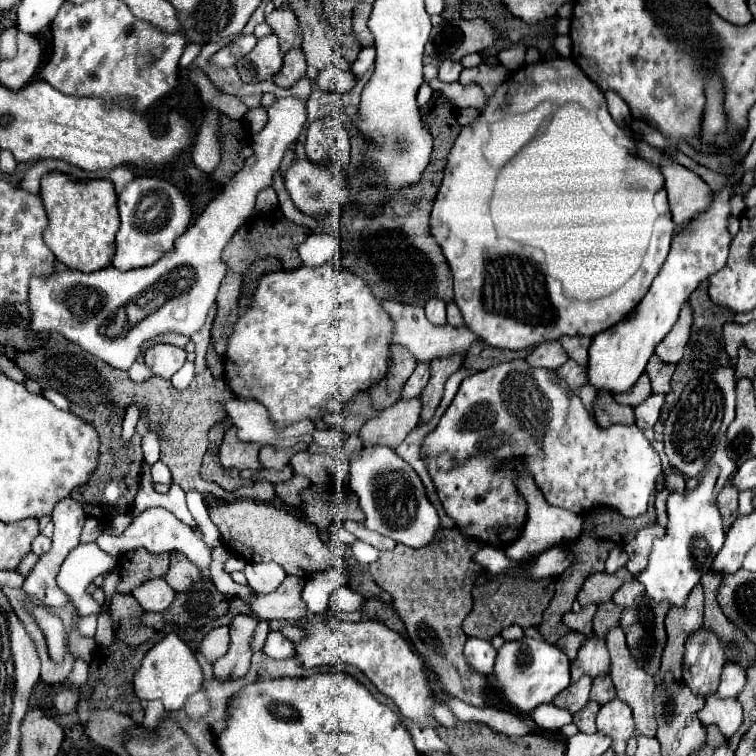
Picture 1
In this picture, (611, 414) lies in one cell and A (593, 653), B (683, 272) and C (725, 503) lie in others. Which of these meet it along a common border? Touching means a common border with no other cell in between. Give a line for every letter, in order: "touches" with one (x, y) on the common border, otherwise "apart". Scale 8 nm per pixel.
A: apart
B: touches (606, 390)
C: apart

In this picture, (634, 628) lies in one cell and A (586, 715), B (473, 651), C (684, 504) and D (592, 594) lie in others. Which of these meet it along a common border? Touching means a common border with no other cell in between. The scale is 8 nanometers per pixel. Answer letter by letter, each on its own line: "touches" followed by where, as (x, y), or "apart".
A: apart
B: apart
C: touches (655, 600)
D: apart

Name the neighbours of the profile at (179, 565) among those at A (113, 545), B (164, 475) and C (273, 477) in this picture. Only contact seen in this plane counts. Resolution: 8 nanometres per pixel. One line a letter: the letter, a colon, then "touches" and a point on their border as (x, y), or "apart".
A: touches (186, 558)
B: apart
C: apart

